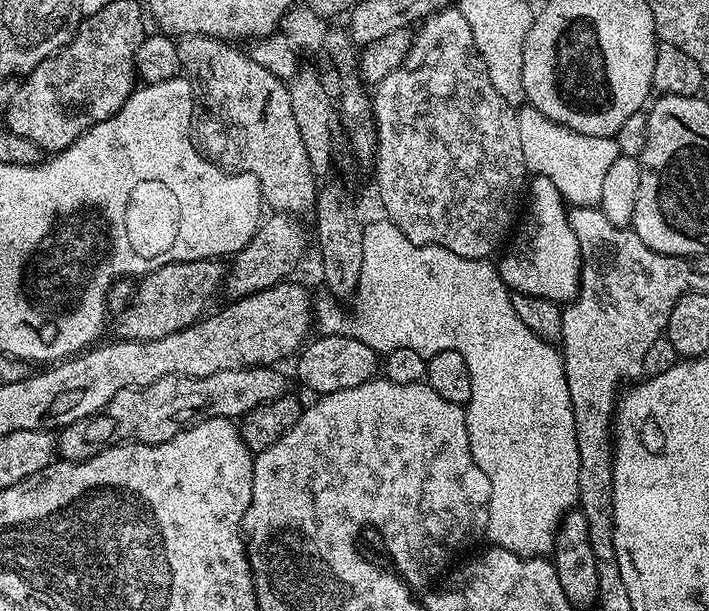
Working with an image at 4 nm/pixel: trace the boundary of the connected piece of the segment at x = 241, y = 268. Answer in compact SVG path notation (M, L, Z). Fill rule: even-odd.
M273 213L272 217L265 217L260 227L257 228L250 242L243 249L233 256L231 264L225 275L224 290L228 292L231 299L240 299L252 293L261 292L264 289L272 288L273 285L281 283L292 268L299 262L306 250L306 232L297 217L285 213Z

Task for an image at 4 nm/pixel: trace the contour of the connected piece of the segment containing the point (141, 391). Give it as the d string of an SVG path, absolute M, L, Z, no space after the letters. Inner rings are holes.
M272 366L235 368L209 376L167 376L145 388L127 388L114 394L101 412L78 418L59 429L57 453L65 460L79 462L94 458L94 454L115 444L135 440L141 444L161 444L200 420L243 417L259 404L269 404L289 391L287 378L276 371L280 370Z

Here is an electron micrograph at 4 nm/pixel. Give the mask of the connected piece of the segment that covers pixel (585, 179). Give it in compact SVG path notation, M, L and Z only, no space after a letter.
M527 102L516 108L518 134L522 138L522 150L529 165L537 164L543 176L558 186L558 194L569 205L578 208L594 208L599 205L602 178L607 167L617 158L616 142L610 136L587 136L572 132L558 122L546 118L542 110Z

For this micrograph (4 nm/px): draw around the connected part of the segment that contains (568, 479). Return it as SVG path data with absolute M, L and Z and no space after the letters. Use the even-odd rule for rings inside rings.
M379 218L373 224L363 225L364 237L362 238L362 268L358 278L354 301L356 309L352 316L347 316L339 308L337 301L327 298L315 305L314 320L321 324L323 331L328 334L347 334L366 342L377 354L387 354L398 347L413 350L420 348L418 354L424 356L424 348L436 348L439 352L447 348L454 349L466 362L466 370L470 370L470 398L464 408L466 418L466 430L470 438L470 454L490 481L490 500L488 508L488 525L486 536L491 543L498 548L505 548L516 552L520 556L547 557L552 551L552 543L556 541L556 529L560 527L560 520L566 513L577 507L580 495L578 494L578 438L574 434L574 410L570 406L570 392L566 386L564 377L564 361L561 353L549 341L538 338L534 330L518 318L518 310L514 310L509 288L502 282L497 265L487 259L475 260L474 258L462 258L462 254L454 254L454 250L446 250L437 244L415 244L398 230L398 226L387 218Z

